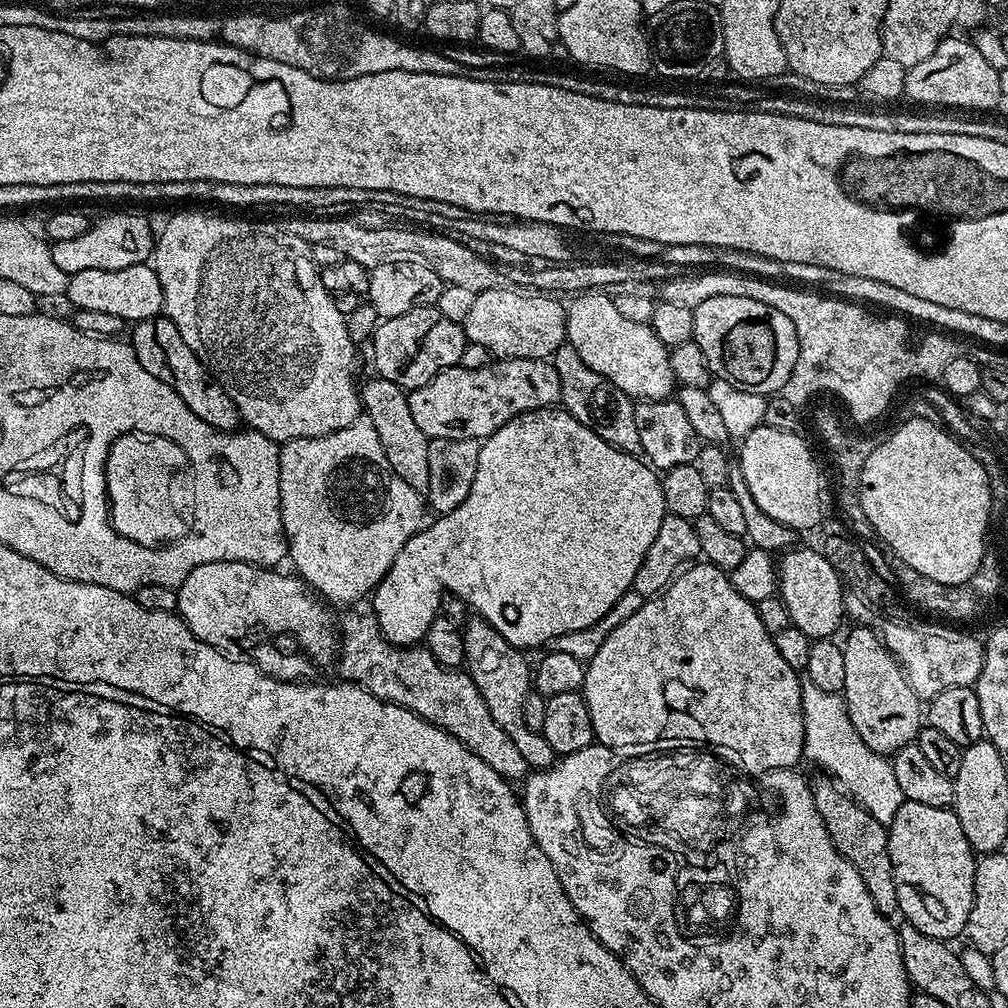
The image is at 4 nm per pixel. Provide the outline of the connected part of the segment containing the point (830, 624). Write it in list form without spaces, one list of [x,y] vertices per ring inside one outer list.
[[[793,546],[779,557],[778,595],[786,602],[786,610],[790,610],[791,627],[802,630],[812,641],[827,640],[837,635],[840,623],[846,620],[846,585],[834,566],[826,562],[823,551],[800,547]]]

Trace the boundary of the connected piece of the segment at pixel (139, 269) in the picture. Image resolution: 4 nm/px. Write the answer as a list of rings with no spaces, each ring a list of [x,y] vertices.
[[[145,262],[138,266],[126,266],[122,270],[82,270],[68,278],[68,291],[66,299],[72,303],[73,309],[99,310],[106,314],[118,314],[126,322],[138,320],[150,320],[154,316],[161,315],[164,311],[164,295],[162,294],[162,282],[158,282],[158,274],[151,263]]]

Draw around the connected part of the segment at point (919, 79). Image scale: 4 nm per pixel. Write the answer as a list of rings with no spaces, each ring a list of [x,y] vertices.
[[[952,34],[940,43],[938,50],[934,50],[930,58],[908,69],[904,96],[916,104],[945,104],[948,108],[992,108],[1001,103],[999,74],[994,70],[994,66],[990,66],[990,62],[986,62],[986,58],[982,58],[982,54],[978,54],[971,39],[959,40],[956,34]]]

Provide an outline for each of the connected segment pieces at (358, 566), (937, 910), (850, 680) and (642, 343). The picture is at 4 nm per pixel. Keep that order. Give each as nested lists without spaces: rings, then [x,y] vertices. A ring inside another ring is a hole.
[[[361,414],[350,426],[325,436],[299,436],[297,440],[283,441],[280,450],[280,513],[284,536],[288,540],[287,559],[292,560],[295,575],[299,576],[309,588],[315,590],[325,601],[334,604],[348,604],[355,596],[367,597],[380,583],[380,579],[388,572],[388,567],[398,558],[398,550],[406,546],[406,542],[414,533],[419,532],[425,523],[426,504],[421,493],[415,492],[394,470],[390,470],[390,462],[386,462],[386,450],[382,450],[382,441],[378,438],[378,430],[374,430],[374,422]]]
[[[905,799],[902,806],[898,806],[898,814],[894,814],[894,818],[886,827],[890,866],[894,870],[898,890],[899,915],[904,915],[903,919],[922,930],[922,934],[930,934],[930,938],[952,942],[952,939],[959,932],[961,935],[968,926],[974,898],[974,870],[978,859],[970,842],[966,842],[966,834],[962,834],[962,822],[958,822],[951,807],[926,806],[922,802]]]
[[[856,626],[856,629],[849,634],[845,640],[842,640],[842,647],[844,649],[844,657],[846,658],[846,682],[844,683],[844,691],[842,693],[844,697],[844,704],[848,708],[850,714],[850,722],[854,722],[854,730],[858,730],[858,738],[862,738],[862,742],[866,742],[866,746],[870,746],[870,750],[874,750],[880,756],[891,757],[902,746],[913,743],[916,739],[916,733],[920,731],[922,727],[922,701],[919,696],[914,694],[914,690],[910,686],[910,682],[904,677],[904,671],[901,670],[899,662],[892,657],[890,650],[880,639],[879,635],[875,631],[872,632],[868,628],[860,628],[864,626]]]
[[[604,290],[582,292],[567,301],[567,343],[578,350],[578,358],[602,378],[614,382],[633,401],[666,400],[677,387],[670,366],[670,350],[654,334],[651,323],[630,322],[618,311],[615,299]]]

